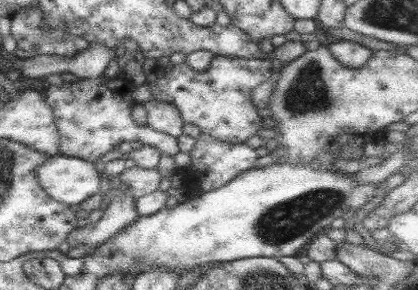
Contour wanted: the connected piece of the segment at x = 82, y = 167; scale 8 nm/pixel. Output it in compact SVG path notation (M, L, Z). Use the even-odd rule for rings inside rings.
M60 154L48 156L44 163L36 168L36 180L38 180L40 189L54 202L66 206L80 204L95 195L99 191L101 179L99 167L96 165Z

